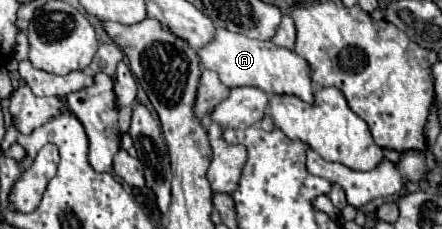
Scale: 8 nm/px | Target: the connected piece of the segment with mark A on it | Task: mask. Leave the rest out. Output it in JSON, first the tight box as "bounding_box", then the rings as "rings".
{"bounding_box":[197,28,313,102],"rings":[[[215,28],[215,36],[211,42],[207,42],[203,48],[197,50],[199,62],[203,68],[213,70],[219,74],[219,80],[227,88],[237,86],[255,86],[261,88],[267,94],[293,94],[299,96],[303,102],[313,100],[313,82],[311,82],[311,70],[307,68],[307,62],[297,56],[295,52],[287,48],[279,48],[273,42],[263,40],[251,40],[243,34],[229,32],[227,28]]]}

